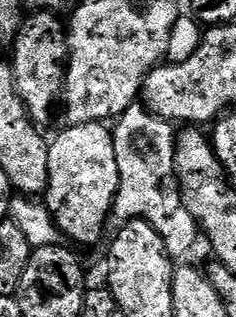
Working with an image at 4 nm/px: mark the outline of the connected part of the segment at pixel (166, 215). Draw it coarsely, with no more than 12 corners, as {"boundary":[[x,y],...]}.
{"boundary":[[132,106],[113,124],[110,219],[149,222],[172,261],[201,240],[175,169],[177,128]]}

